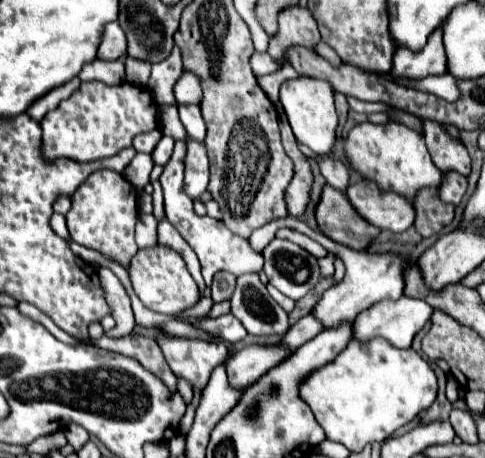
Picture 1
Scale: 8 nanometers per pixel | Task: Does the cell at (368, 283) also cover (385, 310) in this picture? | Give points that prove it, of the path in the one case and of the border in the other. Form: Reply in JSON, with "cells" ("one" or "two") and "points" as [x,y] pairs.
{"cells":"two","points":[[354,323],[356,317],[362,311],[369,309],[377,302],[400,299],[403,294]]}

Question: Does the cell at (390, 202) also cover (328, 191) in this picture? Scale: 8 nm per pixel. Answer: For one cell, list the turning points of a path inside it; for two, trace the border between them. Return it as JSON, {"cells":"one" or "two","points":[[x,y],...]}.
{"cells":"two","points":[[345,190],[349,202],[355,207],[357,214],[360,214],[364,219],[372,223],[373,226],[379,227],[381,230]]}

